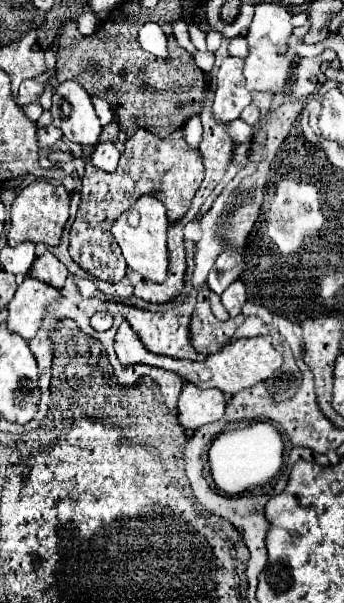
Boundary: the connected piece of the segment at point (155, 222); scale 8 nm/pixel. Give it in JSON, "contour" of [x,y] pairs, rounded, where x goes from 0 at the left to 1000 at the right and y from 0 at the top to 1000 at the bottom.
{"contour":[[[410,327],[381,347],[369,347],[328,373],[328,393],[346,403],[358,426],[381,446],[445,469],[474,469],[491,453],[491,416],[485,416],[485,380],[491,367],[480,343],[451,327]]]}

